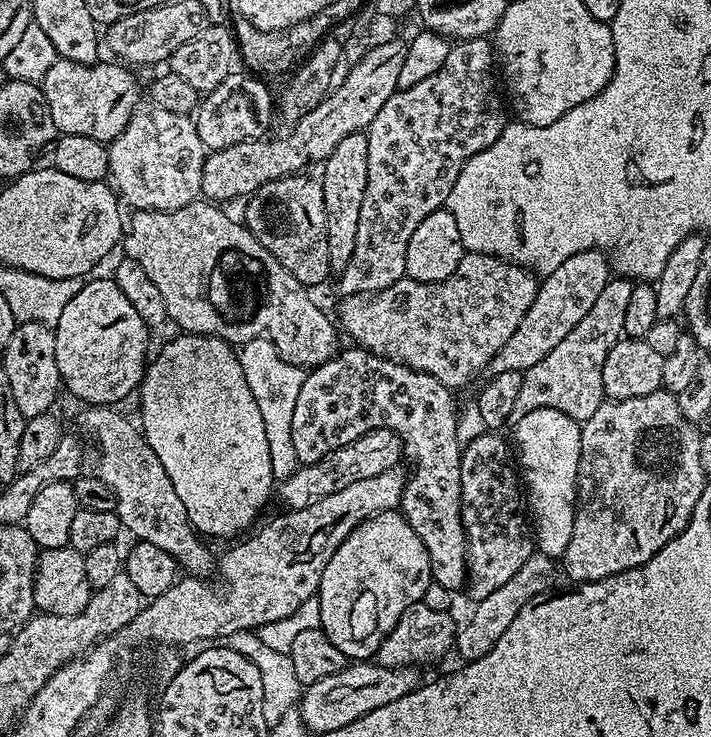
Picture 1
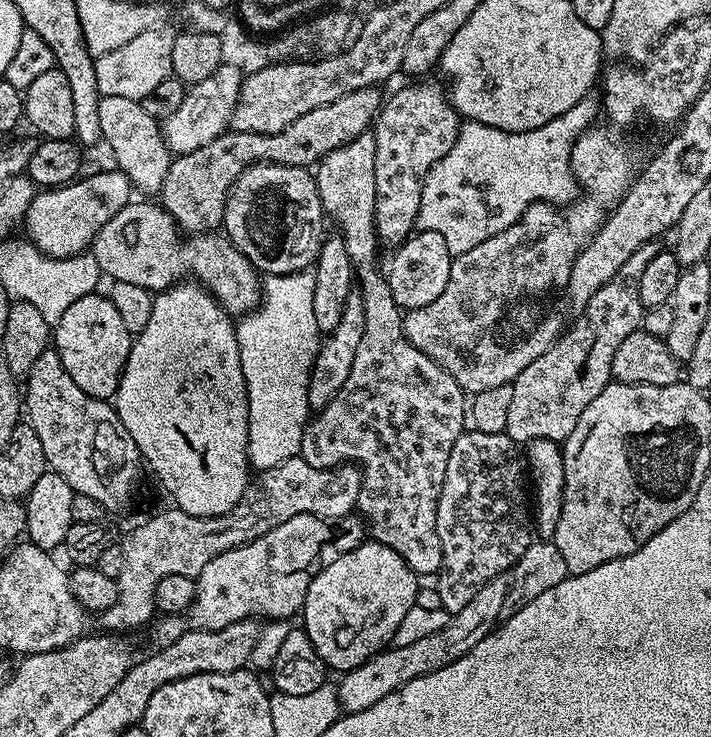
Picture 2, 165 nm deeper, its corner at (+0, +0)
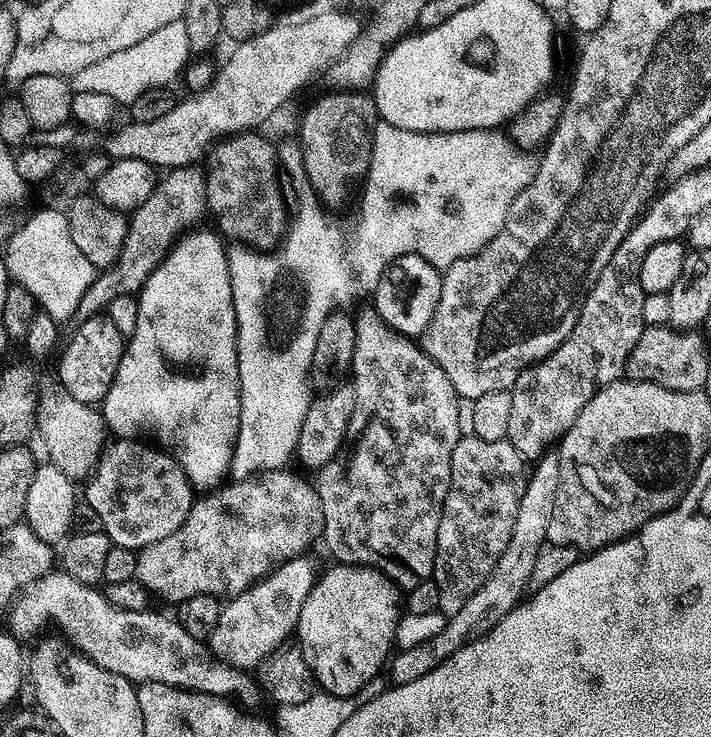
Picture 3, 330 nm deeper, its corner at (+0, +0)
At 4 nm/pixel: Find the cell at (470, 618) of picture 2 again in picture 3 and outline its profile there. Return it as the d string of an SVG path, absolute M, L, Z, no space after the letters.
M548 450L535 461L533 470L527 477L524 493L518 502L518 518L514 522L514 534L510 534L510 542L506 550L502 550L502 558L494 566L492 576L472 597L466 606L458 610L458 614L448 617L446 626L434 638L422 642L422 646L399 649L390 660L390 680L393 685L414 682L422 678L422 674L430 674L434 666L446 662L450 654L457 652L469 640L484 636L491 628L498 626L506 614L525 599L528 579L534 570L534 558L538 558L538 550L548 538L548 519L554 510L554 498L560 481L560 457L555 451Z

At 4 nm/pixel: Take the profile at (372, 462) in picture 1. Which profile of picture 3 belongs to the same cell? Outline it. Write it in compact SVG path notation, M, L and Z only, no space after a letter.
M275 468L273 472L257 472L244 480L233 479L232 484L225 483L201 495L204 496L201 500L200 497L193 499L186 522L182 522L174 534L136 552L136 579L148 588L149 593L156 595L157 592L175 602L189 600L198 594L231 598L263 580L287 560L305 555L308 547L321 539L324 530L322 506L315 487L288 471Z

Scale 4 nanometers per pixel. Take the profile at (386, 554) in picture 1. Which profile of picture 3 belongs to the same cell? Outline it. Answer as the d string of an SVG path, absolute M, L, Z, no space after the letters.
M339 562L331 566L333 568L329 572L319 573L316 585L310 590L296 624L295 635L312 671L313 681L329 696L356 698L359 697L362 686L381 675L383 668L380 667L389 663L396 642L396 627L402 615L402 596L396 585L374 568Z

